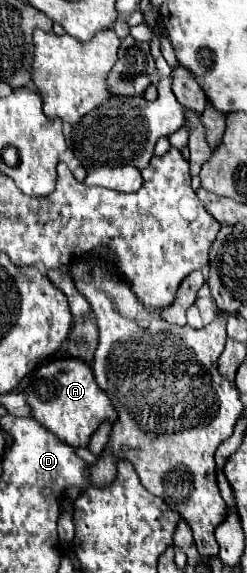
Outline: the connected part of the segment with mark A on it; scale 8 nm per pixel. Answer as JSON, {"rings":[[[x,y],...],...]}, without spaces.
{"rings":[[[62,358],[42,364],[30,374],[26,394],[32,418],[74,448],[88,446],[98,426],[102,422],[116,422],[118,416],[110,398],[102,392],[102,388],[98,388],[90,364],[78,358]]]}

